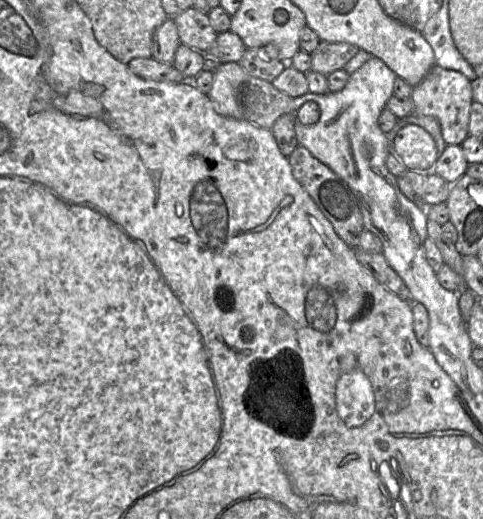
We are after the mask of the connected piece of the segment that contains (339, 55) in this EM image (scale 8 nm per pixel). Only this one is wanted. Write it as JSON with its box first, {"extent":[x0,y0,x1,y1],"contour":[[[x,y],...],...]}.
{"extent":[311,42,360,76],"contour":[[[320,42],[311,55],[311,71],[325,76],[342,69],[360,49],[346,42]]]}

